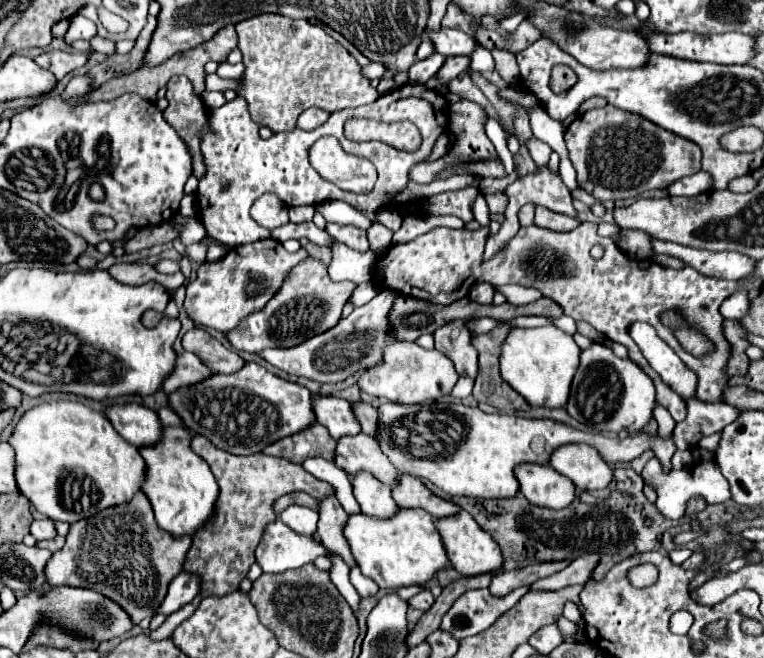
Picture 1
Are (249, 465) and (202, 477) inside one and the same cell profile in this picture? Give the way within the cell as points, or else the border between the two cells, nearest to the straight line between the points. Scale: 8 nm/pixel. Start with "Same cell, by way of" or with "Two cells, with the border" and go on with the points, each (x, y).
Two cells, with the border (191, 535), (202, 528), (214, 515), (214, 508), (219, 494), (218, 483), (208, 463), (201, 456), (198, 456), (190, 446), (193, 435)

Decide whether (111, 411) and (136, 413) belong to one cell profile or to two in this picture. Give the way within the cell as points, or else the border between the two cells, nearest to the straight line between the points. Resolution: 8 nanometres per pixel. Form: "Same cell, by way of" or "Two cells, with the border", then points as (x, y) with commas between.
Same cell, by way of (123, 413)

